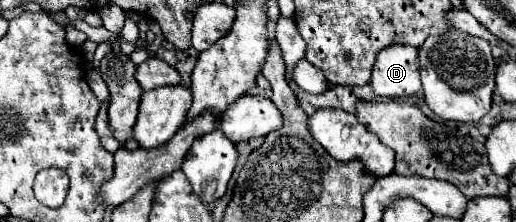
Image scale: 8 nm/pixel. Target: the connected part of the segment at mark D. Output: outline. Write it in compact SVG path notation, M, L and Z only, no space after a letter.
M407 45L385 47L373 67L371 87L379 97L411 97L421 91L417 49Z

